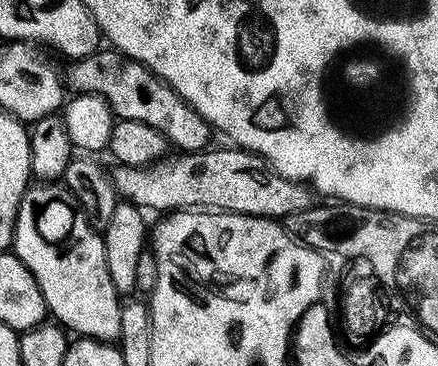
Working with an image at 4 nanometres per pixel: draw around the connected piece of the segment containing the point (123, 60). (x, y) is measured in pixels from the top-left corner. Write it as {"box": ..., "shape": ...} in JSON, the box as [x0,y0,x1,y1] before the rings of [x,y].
{"box":[66,47,214,153],"shape":[[[101,47],[89,57],[69,64],[66,85],[76,93],[97,93],[111,107],[113,118],[134,123],[146,123],[146,127],[154,127],[166,138],[169,146],[180,153],[199,153],[209,148],[214,130],[211,125],[190,107],[178,91],[174,91],[154,71],[150,71],[142,63],[124,56],[111,47]]]}

